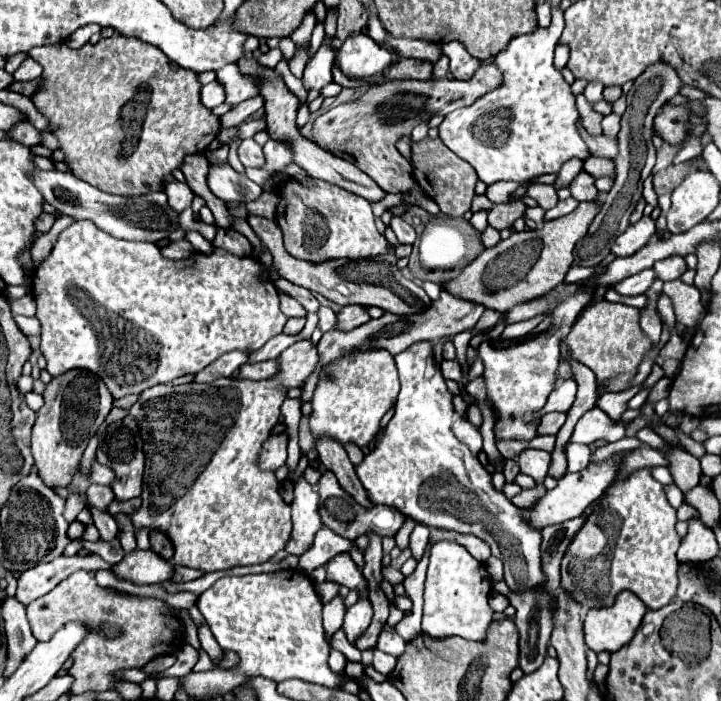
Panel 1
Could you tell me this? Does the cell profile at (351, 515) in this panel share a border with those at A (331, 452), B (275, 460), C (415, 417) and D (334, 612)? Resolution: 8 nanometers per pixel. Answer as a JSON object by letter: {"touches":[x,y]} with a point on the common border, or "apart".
{"A":{"touches":[347,491]},"B":"apart","C":{"touches":[392,507]},"D":"apart"}

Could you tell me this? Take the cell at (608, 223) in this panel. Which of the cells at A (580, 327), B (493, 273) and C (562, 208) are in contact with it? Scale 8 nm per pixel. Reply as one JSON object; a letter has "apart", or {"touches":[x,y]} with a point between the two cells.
{"A":"apart","B":{"touches":[586,232]},"C":"apart"}

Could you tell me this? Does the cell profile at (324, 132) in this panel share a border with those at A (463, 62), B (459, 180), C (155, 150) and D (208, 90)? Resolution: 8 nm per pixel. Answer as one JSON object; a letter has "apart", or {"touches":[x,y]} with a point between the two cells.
{"A":{"touches":[467,79]},"B":{"touches":[412,169]},"C":"apart","D":"apart"}

